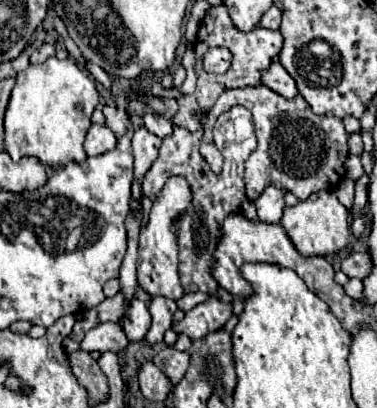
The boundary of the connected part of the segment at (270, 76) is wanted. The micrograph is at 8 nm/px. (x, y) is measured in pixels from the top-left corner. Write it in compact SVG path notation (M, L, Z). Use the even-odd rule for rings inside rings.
M272 63L272 65L264 71L262 83L264 83L266 87L270 87L272 91L280 93L280 95L286 97L286 99L292 99L292 97L298 95L296 81L288 75L288 71L282 67L282 63Z

